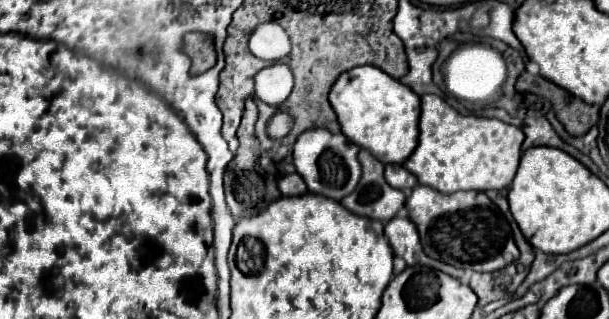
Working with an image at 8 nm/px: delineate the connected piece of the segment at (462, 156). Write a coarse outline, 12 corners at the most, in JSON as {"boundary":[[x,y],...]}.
{"boundary":[[421,96],[419,146],[405,162],[445,194],[501,190],[521,128],[461,116]]}

